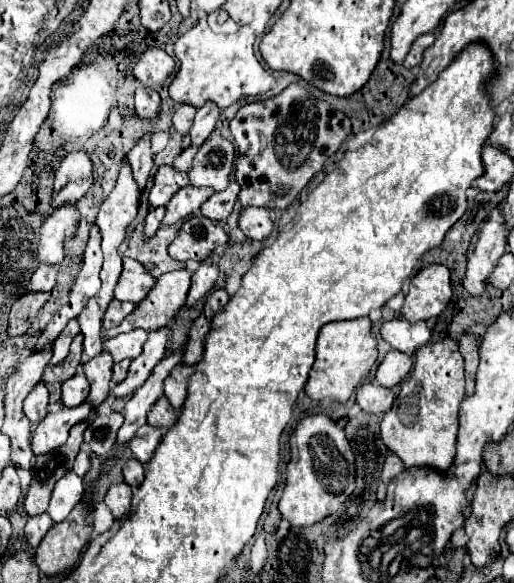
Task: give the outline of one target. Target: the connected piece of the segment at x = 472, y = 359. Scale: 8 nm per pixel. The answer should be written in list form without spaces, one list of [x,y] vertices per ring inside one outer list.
[[[463,336],[459,342],[459,352],[465,358],[465,388],[467,396],[475,394],[475,372],[479,366],[479,346],[473,336]]]

